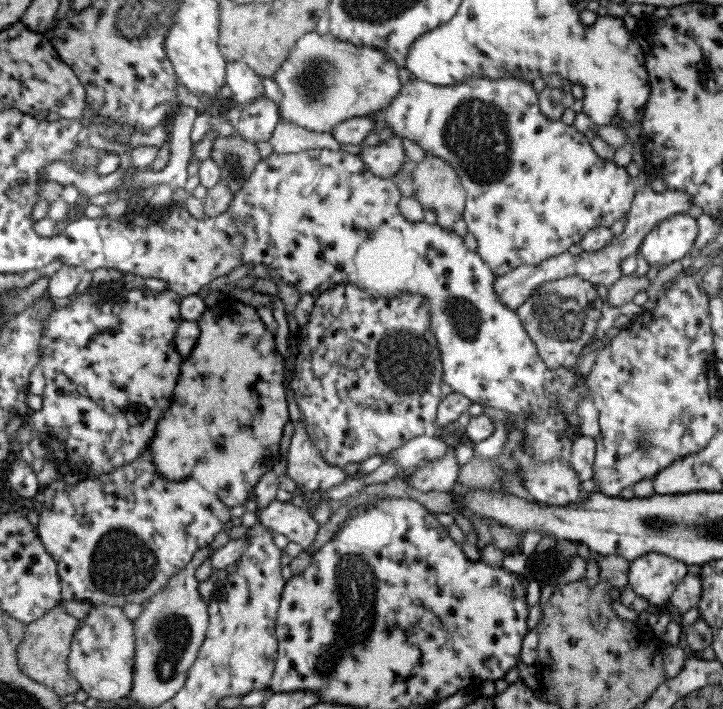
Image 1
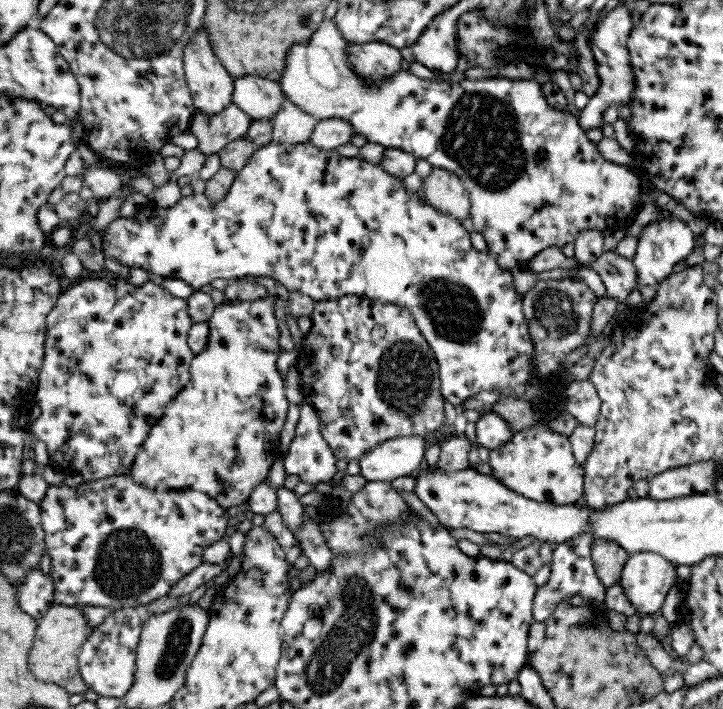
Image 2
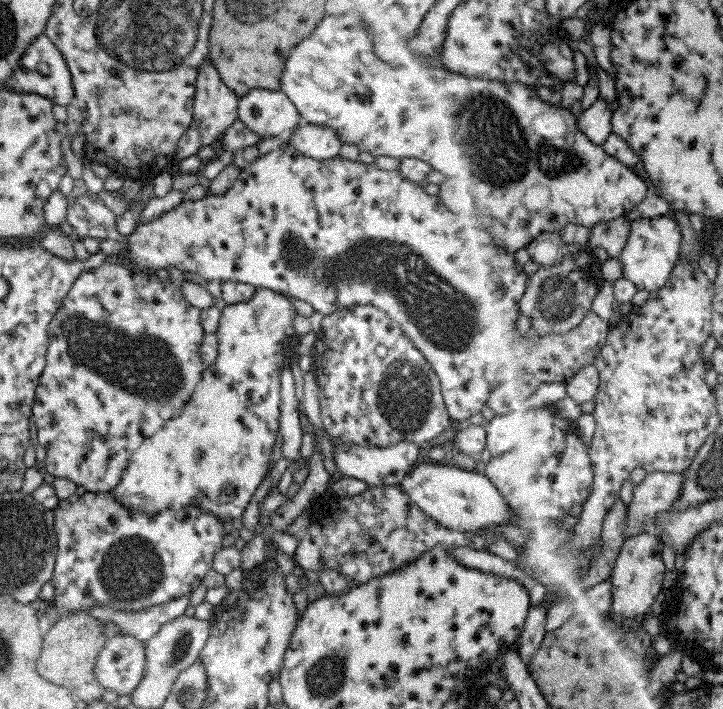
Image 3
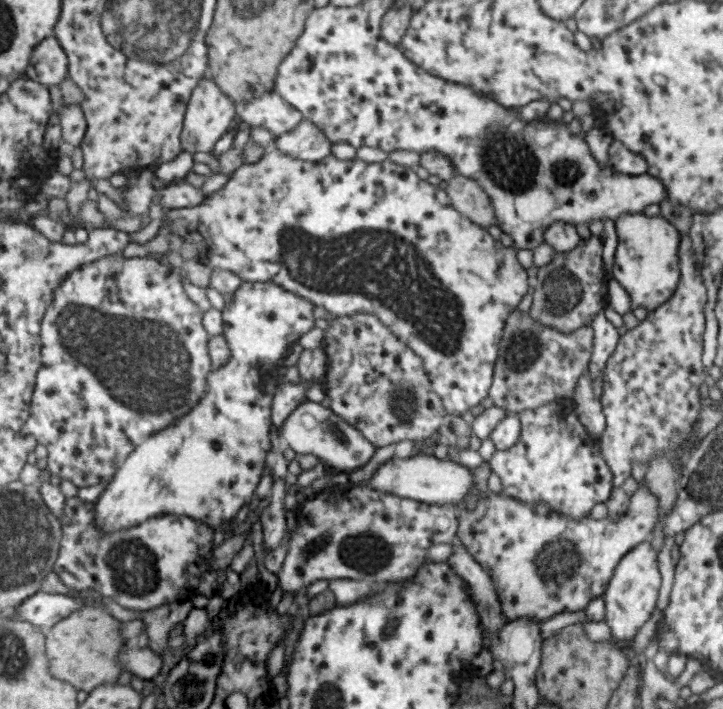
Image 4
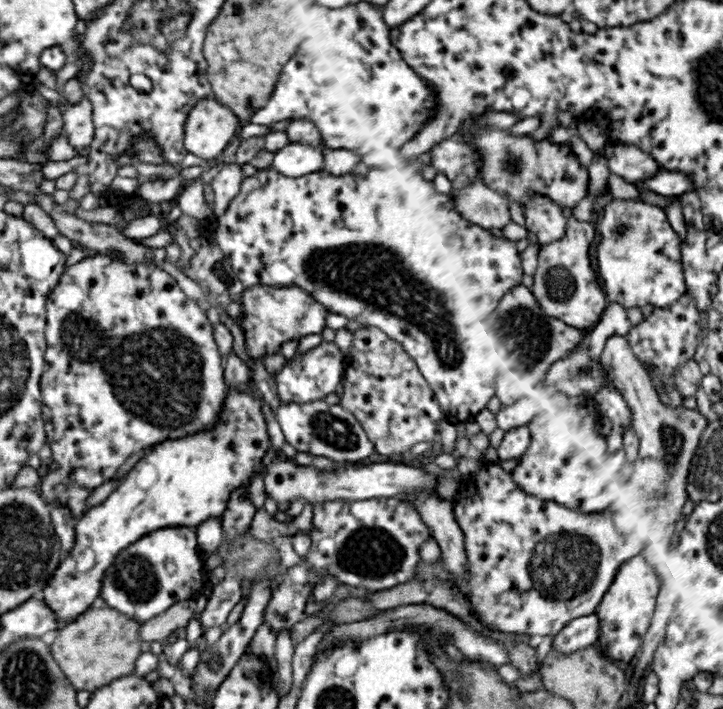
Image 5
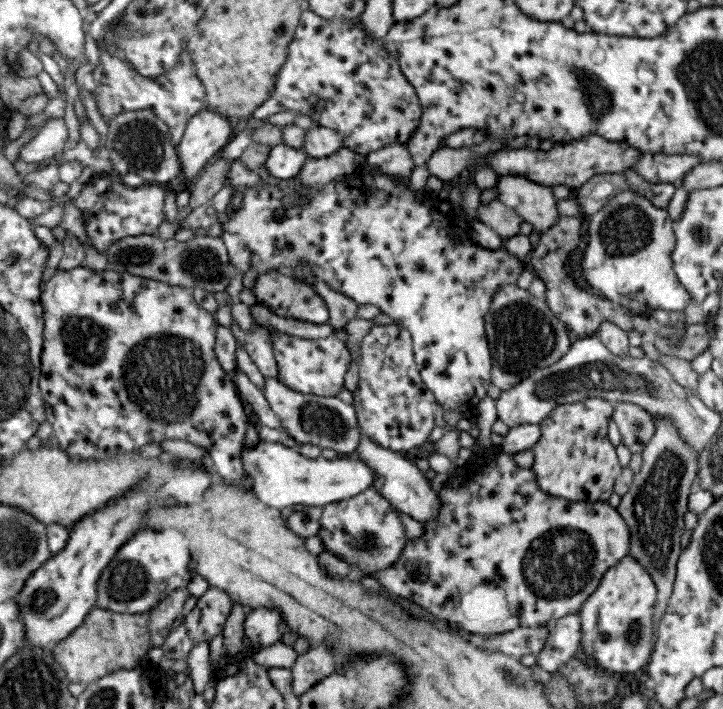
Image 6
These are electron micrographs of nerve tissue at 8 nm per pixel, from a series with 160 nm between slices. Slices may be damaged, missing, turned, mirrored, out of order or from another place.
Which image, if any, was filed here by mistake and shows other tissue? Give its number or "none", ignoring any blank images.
none

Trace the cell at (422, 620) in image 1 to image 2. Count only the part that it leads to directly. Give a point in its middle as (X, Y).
(414, 628)

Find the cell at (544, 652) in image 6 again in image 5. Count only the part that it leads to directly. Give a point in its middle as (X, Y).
(582, 631)

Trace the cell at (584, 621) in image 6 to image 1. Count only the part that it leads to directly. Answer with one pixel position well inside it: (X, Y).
(654, 578)

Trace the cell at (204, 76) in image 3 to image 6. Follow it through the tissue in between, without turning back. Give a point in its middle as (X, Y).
(209, 132)

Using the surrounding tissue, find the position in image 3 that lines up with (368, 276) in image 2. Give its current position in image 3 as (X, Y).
(370, 281)

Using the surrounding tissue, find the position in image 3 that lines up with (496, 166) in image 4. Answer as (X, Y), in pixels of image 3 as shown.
(494, 161)

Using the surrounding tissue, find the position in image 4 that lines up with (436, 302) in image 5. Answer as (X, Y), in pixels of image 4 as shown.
(432, 298)

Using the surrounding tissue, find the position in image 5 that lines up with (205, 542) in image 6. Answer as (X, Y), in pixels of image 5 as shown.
(208, 546)

